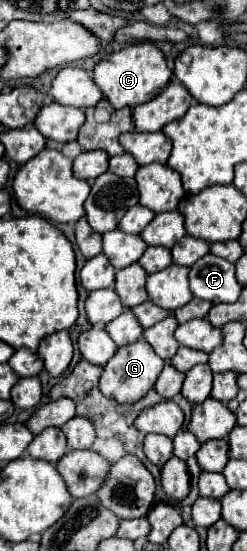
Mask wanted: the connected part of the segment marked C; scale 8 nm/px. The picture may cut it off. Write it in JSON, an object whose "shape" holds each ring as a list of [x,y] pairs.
{"shape":[[[137,43],[129,45],[121,51],[111,53],[109,57],[101,59],[93,69],[93,81],[101,89],[103,97],[111,103],[113,109],[123,107],[137,107],[155,95],[159,95],[171,81],[171,69],[167,67],[167,61],[163,53],[153,43]]]}

